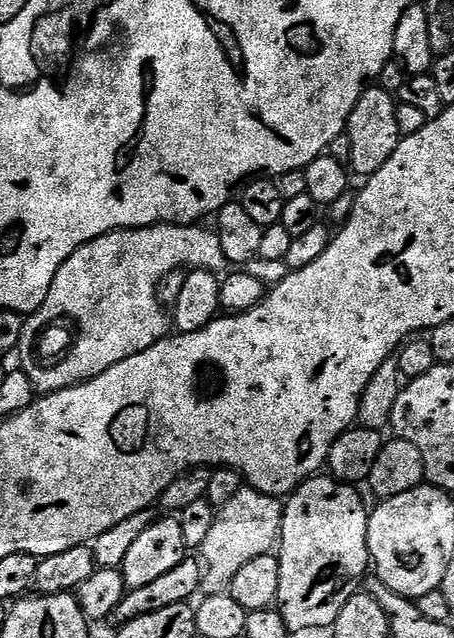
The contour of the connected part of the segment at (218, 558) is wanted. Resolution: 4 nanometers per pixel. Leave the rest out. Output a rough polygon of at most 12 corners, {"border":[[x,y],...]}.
{"border":[[242,488],[198,549],[205,595],[273,553],[285,503]]}

